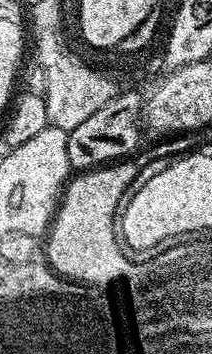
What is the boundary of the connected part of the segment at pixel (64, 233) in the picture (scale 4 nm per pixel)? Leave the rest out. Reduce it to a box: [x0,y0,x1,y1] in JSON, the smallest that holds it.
[46,134,193,286]

